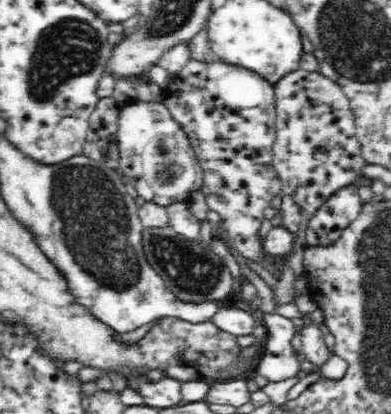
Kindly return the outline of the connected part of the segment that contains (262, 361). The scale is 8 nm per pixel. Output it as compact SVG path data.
M263 314L266 328L265 345L256 358L256 371L268 381L281 381L297 376L300 361L296 359L291 341L296 327L281 314Z

